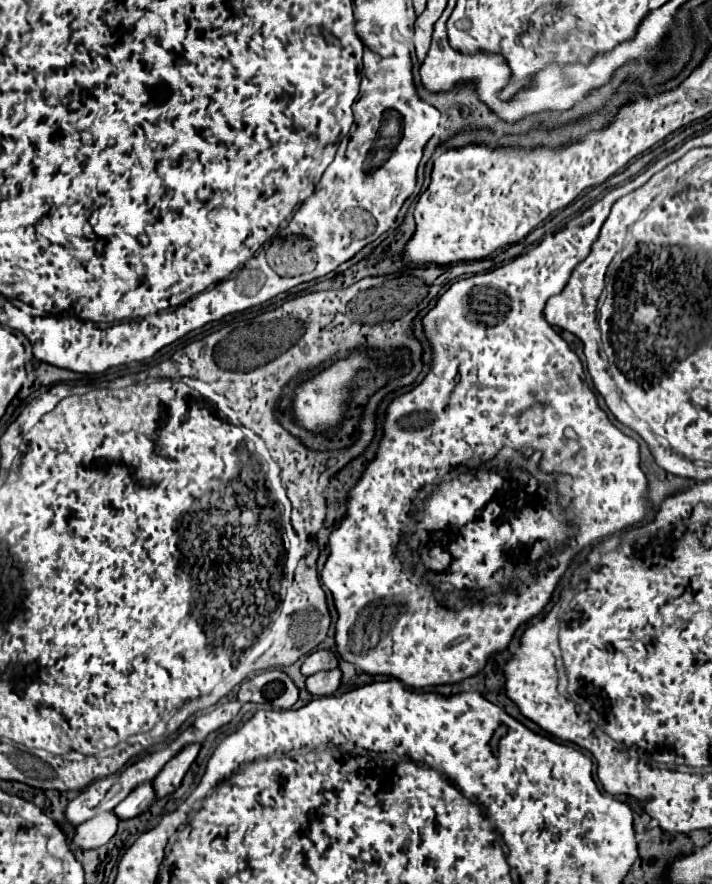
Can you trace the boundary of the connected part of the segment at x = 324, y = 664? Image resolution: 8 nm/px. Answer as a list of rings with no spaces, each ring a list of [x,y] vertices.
[[[316,650],[306,656],[306,660],[302,664],[302,674],[310,676],[318,670],[332,670],[336,666],[338,666],[338,658],[332,650]]]

